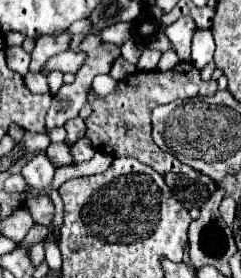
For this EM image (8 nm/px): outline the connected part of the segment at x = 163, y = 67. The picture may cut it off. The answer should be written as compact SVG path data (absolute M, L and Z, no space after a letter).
M167 51L167 53L163 53L163 55L161 55L161 61L159 61L157 69L159 69L159 71L167 71L167 69L175 67L177 63L179 63L177 53L175 53L175 51Z

